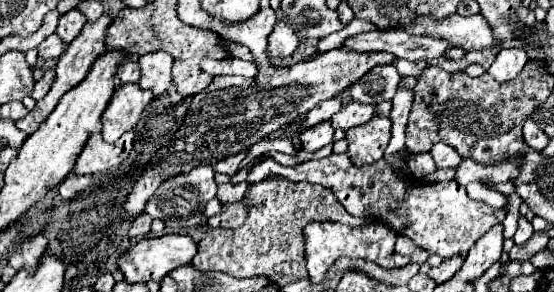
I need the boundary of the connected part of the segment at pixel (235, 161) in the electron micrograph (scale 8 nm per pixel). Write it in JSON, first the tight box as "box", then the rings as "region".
{"box":[215,154,245,176],"region":[[[237,154],[237,156],[231,156],[231,158],[225,158],[221,162],[215,164],[215,172],[221,172],[221,174],[227,174],[227,176],[233,176],[237,170],[239,170],[239,164],[245,160],[245,154]]]}

